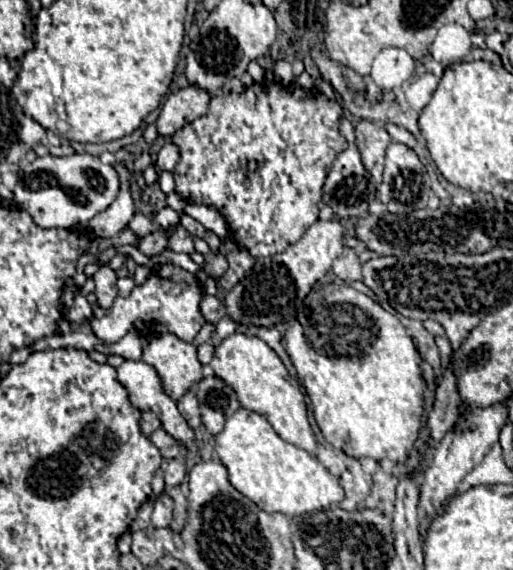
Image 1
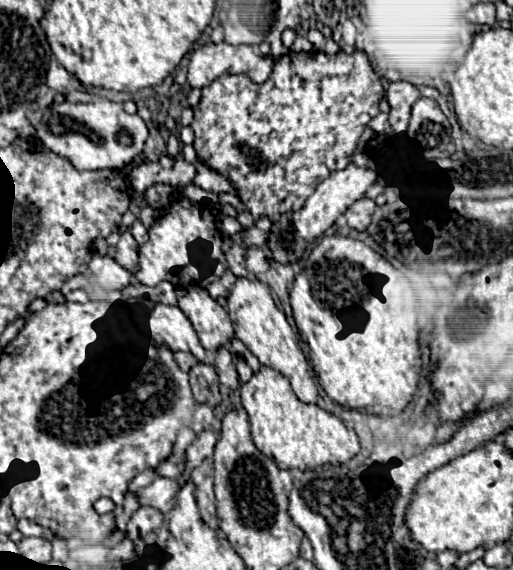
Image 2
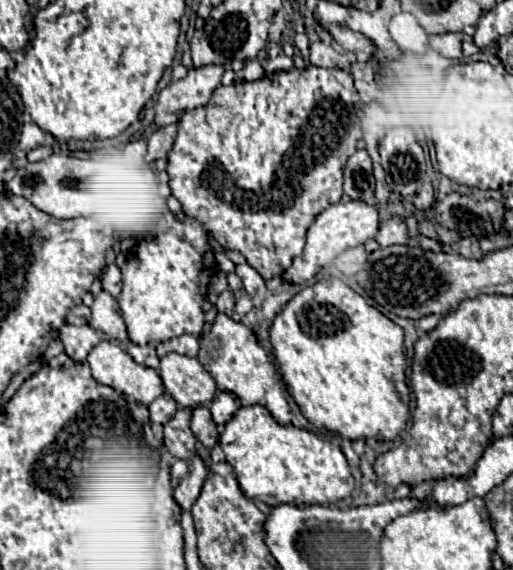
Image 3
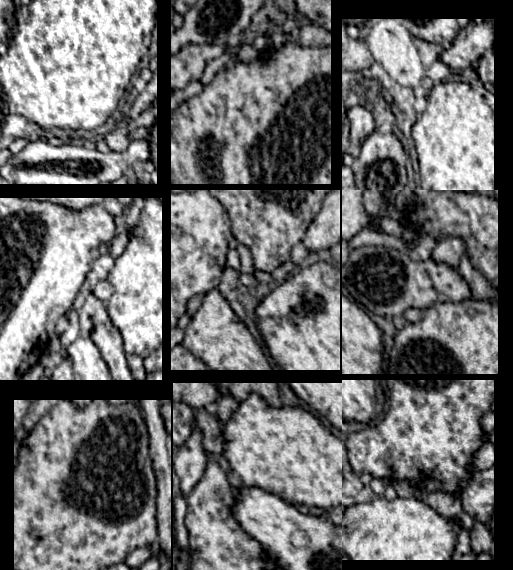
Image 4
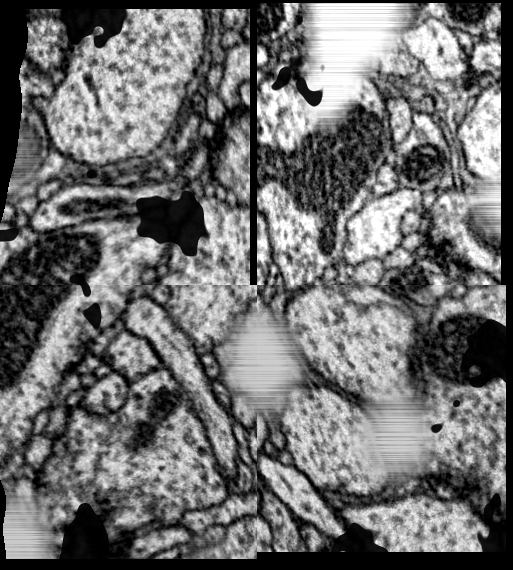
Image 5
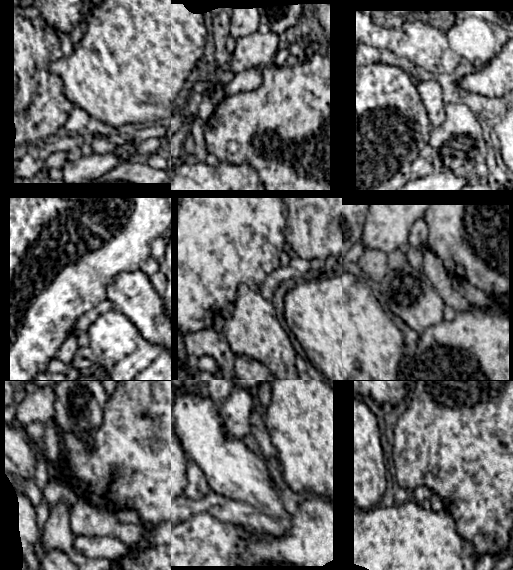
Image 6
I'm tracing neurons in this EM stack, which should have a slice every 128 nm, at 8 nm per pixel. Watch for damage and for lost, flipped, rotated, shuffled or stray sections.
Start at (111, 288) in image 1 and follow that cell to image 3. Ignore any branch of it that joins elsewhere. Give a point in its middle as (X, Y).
(107, 318)

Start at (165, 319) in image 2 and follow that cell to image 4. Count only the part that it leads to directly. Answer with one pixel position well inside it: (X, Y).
(89, 369)

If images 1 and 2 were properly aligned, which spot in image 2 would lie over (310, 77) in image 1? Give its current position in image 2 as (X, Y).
(346, 50)

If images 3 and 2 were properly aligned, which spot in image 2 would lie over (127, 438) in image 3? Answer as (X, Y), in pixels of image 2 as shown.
(154, 378)

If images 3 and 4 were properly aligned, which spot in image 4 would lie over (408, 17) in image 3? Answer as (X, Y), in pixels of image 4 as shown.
(392, 31)

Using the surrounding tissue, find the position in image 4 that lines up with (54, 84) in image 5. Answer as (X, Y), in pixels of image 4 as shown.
(0, 52)

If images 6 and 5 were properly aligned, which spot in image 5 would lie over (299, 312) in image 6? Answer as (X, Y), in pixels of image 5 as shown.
(292, 315)

